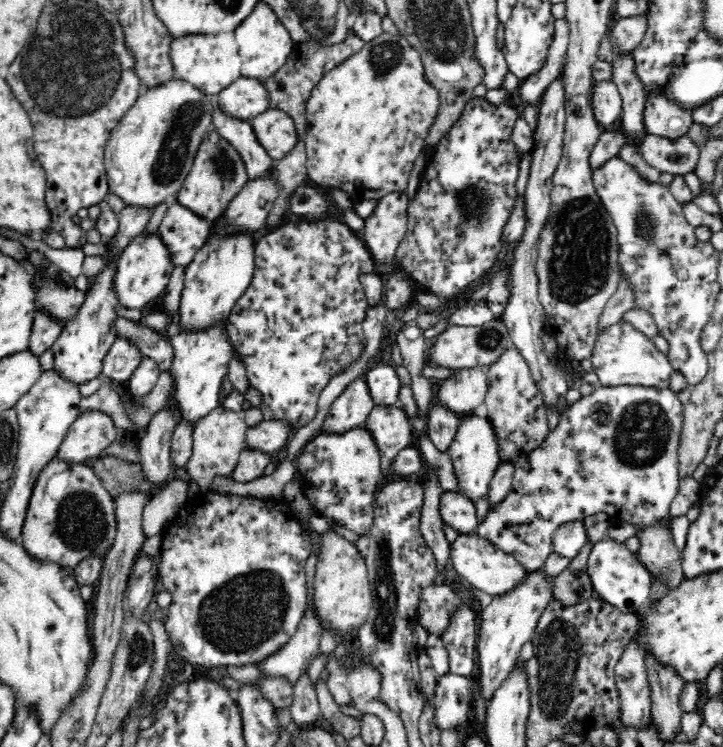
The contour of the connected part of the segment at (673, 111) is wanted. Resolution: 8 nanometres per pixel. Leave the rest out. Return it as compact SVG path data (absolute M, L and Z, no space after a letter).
M652 91L647 96L644 124L648 133L674 140L686 136L692 123L692 113L678 107L662 91Z

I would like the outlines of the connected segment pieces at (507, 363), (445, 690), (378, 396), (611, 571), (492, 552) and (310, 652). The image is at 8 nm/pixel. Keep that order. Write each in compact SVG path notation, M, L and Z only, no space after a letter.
M516 347L506 349L487 369L489 385L485 396L486 418L494 427L501 463L514 465L524 454L539 448L551 432L546 414L547 404L532 378L528 363Z
M446 673L435 687L434 725L438 729L462 729L472 719L471 680L459 674Z
M391 362L377 363L364 377L374 406L399 405L401 383Z
M610 538L594 544L591 551L587 561L587 571L599 598L614 605L623 613L636 614L649 602L652 588L652 575L643 566L642 560L636 553L627 550L624 543Z
M459 535L451 546L452 562L458 575L463 576L470 584L488 594L500 596L512 590L525 581L526 574L530 574L518 560L510 554L500 551L489 540L476 535Z
M309 604L298 630L290 640L278 652L267 656L257 666L263 669L267 676L285 676L294 685L304 672L308 660L313 660L320 654L318 646L322 631L322 622Z

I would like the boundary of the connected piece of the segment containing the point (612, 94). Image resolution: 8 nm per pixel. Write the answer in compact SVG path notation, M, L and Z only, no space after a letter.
M612 81L598 82L590 98L594 116L604 128L616 125L622 114L622 97Z

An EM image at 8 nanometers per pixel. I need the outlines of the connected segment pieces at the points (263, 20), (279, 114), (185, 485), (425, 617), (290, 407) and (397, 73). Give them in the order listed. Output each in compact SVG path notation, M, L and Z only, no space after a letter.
M262 1L256 6L256 10L238 25L234 36L241 55L241 77L254 78L259 84L268 82L284 66L295 45L288 30L278 21L270 6Z
M268 109L253 118L252 129L258 143L276 162L282 161L297 145L297 129L292 117L278 109Z
M172 477L172 479L166 484L166 488L161 490L158 494L154 495L143 508L142 516L142 530L146 538L157 535L161 532L164 522L170 520L176 512L176 508L180 507L189 498L189 482L182 482Z
M430 585L422 594L417 612L419 623L428 633L441 638L441 634L444 634L451 623L451 618L466 604L450 585Z
M286 220L283 225L261 235L261 239L254 248L254 266L250 286L242 298L238 299L223 326L225 326L226 335L230 338L230 343L241 356L250 388L261 393L261 400L257 408L262 411L263 421L282 420L285 424L289 424L292 429L300 430L316 418L320 393L330 378L340 374L364 350L365 346L360 344L360 340L363 338L362 322L366 318L366 310L368 310L369 305L362 289L362 283L360 283L360 276L377 273L377 265L361 236L350 229L346 223L329 221L301 223Z
M384 31L341 63L318 82L307 101L301 154L306 158L311 181L328 188L340 187L355 206L363 200L381 199L386 193L406 190L414 160L424 152L426 132L437 118L440 99L437 88L426 78L420 53L405 35L393 36Z

